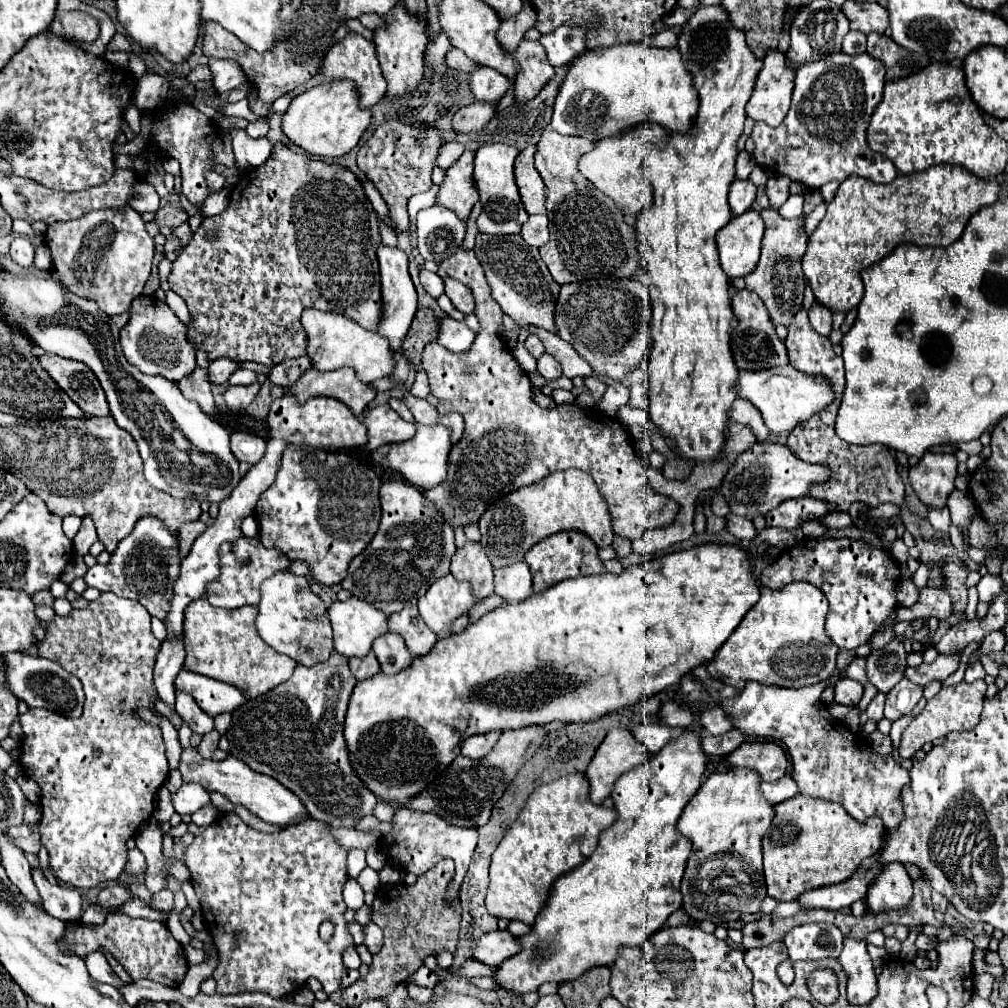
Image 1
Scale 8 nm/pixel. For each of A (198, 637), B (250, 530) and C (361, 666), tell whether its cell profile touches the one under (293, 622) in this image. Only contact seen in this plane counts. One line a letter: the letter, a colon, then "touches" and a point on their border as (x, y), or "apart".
A: touches (267, 643)
B: apart
C: apart

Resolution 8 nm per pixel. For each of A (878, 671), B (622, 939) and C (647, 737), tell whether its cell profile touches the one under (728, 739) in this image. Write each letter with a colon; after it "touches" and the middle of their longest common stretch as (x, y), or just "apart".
A: apart
B: touches (702, 748)
C: apart

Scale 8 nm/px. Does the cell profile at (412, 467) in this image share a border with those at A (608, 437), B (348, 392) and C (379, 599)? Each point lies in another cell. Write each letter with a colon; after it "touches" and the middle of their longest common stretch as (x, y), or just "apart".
A: touches (446, 470)
B: apart
C: touches (413, 485)

